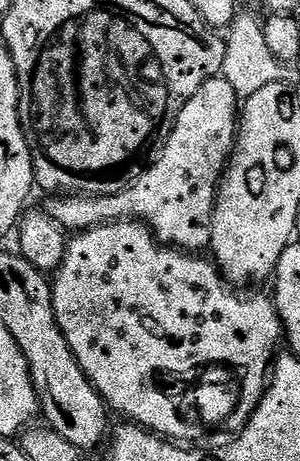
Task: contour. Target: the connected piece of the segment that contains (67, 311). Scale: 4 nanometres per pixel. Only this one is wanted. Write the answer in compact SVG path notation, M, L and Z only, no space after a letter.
M110 221L107 225L96 225L93 229L78 232L74 237L77 238L75 238L74 241L72 238L72 240L66 244L63 263L55 270L51 277L55 319L67 339L67 343L71 347L71 351L75 355L79 367L87 375L89 382L92 383L98 393L101 394L106 406L108 406L114 414L122 413L122 415L125 416L122 418L124 418L126 422L139 425L143 429L148 429L149 432L157 434L158 437L167 438L170 434L185 437L185 434L189 434L189 427L187 427L185 423L181 423L179 417L175 415L176 399L173 395L169 393L167 395L161 390L161 385L157 382L157 373L171 375L176 370L193 368L195 365L208 363L211 359L225 359L225 361L237 363L237 365L241 365L241 367L245 367L245 369L249 371L249 381L247 381L249 395L247 399L241 403L243 407L239 407L239 411L237 411L237 413L233 415L233 419L231 419L231 427L243 428L246 423L249 422L250 415L257 410L257 404L261 402L261 396L265 393L267 378L270 376L275 354L278 352L277 344L280 346L283 341L281 320L277 314L277 308L273 305L272 296L265 294L264 297L261 293L249 293L253 291L234 291L227 284L225 278L222 277L221 270L217 268L212 260L206 259L206 261L204 261L204 256L194 255L158 243L153 233L149 230L149 226L139 221Z

